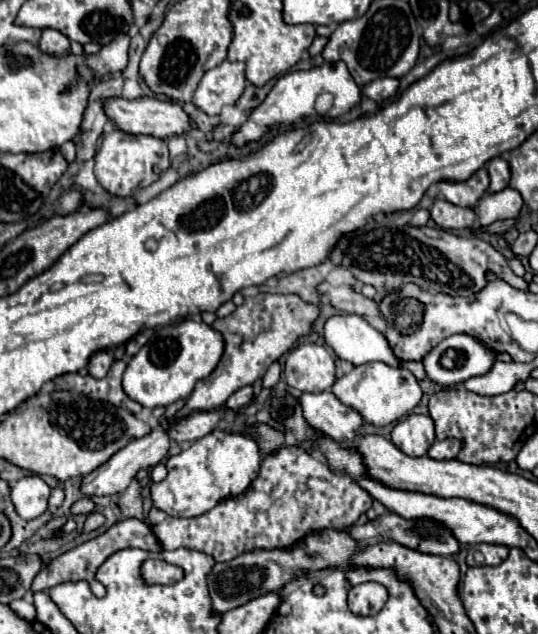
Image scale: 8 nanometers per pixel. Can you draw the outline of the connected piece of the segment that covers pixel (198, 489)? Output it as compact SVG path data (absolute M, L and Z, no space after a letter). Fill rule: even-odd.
M218 428L168 458L168 476L150 486L154 506L170 516L200 516L220 504L220 500L246 492L260 472L260 462L260 448L252 436L242 430Z

